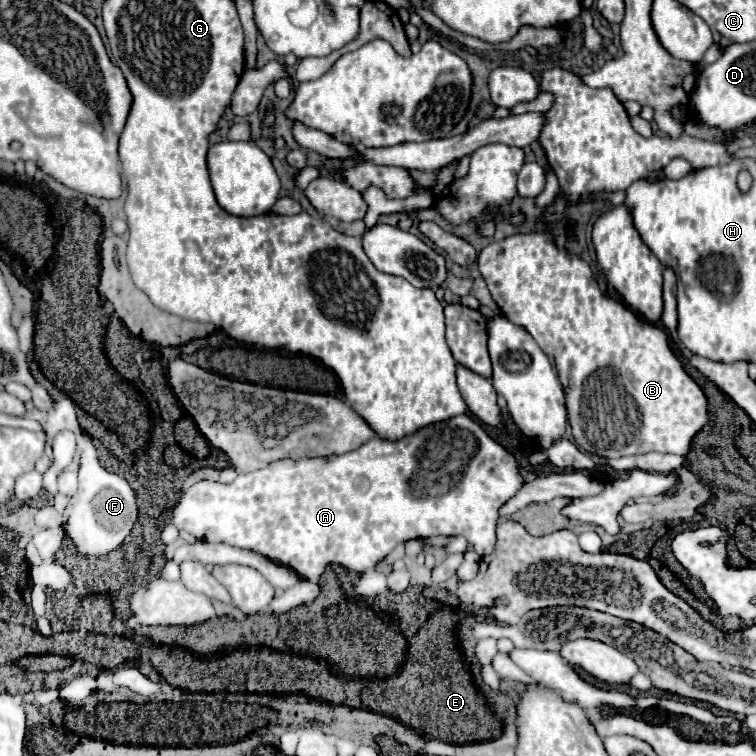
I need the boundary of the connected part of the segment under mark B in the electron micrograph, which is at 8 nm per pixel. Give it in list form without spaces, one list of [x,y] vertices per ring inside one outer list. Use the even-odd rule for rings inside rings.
[[[534,232],[490,242],[478,256],[478,268],[502,314],[510,322],[526,328],[538,346],[554,358],[554,366],[566,390],[572,436],[584,452],[606,460],[648,452],[688,454],[694,434],[708,418],[704,392],[684,372],[660,328],[640,320],[624,304],[600,292],[588,262],[566,250],[558,250],[546,234]]]

